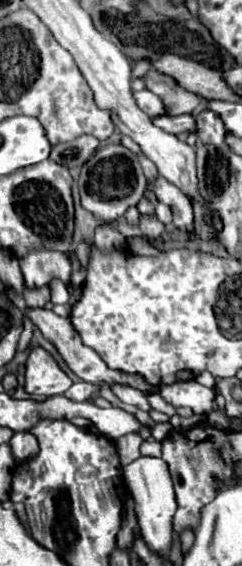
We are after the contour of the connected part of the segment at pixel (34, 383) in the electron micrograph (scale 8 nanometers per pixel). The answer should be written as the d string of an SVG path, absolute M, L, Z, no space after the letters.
M33 347L25 363L25 391L33 395L61 395L71 387L71 379L43 347Z

